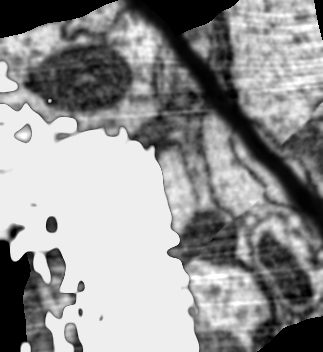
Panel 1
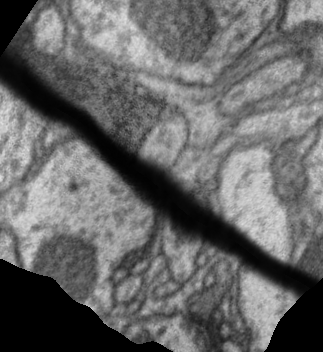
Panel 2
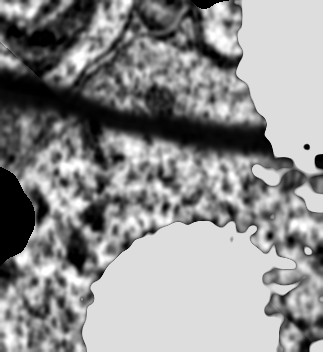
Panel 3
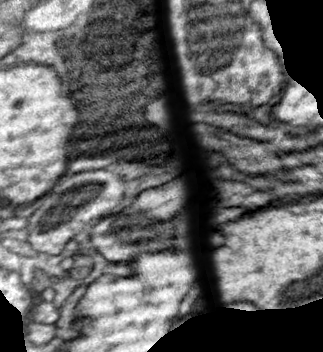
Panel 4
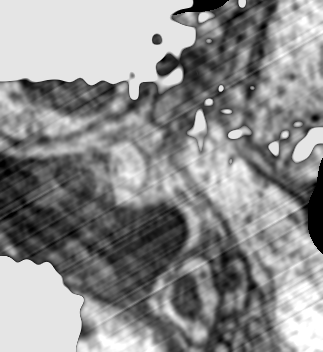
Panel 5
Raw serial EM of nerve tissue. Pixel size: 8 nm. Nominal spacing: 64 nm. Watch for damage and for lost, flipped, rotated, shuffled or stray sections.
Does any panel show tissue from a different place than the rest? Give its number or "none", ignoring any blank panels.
3

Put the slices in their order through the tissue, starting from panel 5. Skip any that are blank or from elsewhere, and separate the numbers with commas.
5, 2, 4, 1

